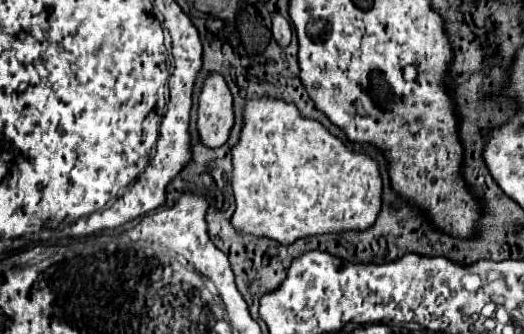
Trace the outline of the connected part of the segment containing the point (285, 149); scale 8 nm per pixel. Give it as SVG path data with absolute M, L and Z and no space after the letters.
M260 97L244 105L242 119L238 143L232 147L232 191L236 209L230 219L240 235L268 237L282 245L292 245L296 239L312 235L364 231L374 225L382 209L382 177L372 157L348 149L320 121L302 117L294 103Z

